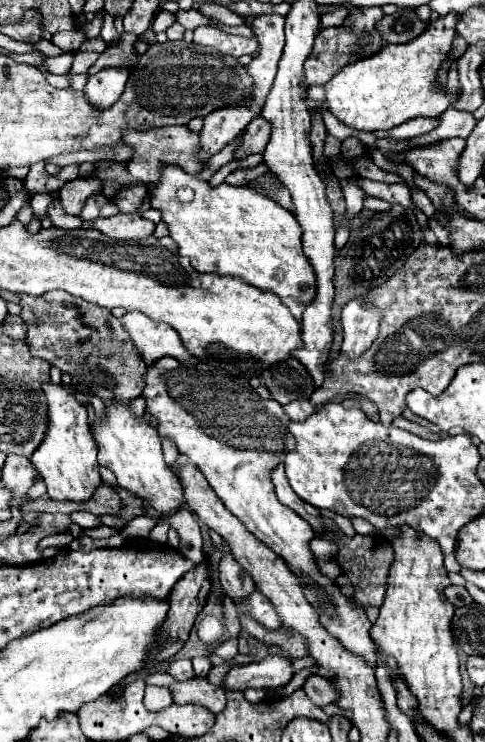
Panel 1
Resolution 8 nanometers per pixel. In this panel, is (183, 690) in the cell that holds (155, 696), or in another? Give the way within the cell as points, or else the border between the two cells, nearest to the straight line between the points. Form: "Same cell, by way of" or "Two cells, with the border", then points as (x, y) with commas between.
Two cells, with the border (145, 684), (155, 685), (158, 687), (164, 687), (164, 689), (168, 689), (168, 691), (170, 691), (170, 693), (173, 695), (173, 703)

